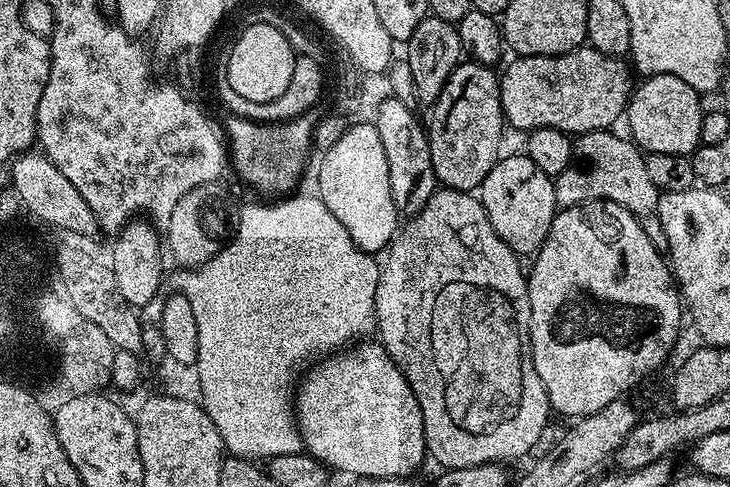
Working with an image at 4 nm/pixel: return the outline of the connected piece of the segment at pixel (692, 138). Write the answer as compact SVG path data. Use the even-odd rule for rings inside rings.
M670 74L641 79L631 93L626 109L626 121L631 139L645 153L682 154L687 156L701 147L700 131L705 109L700 108L701 93L696 92L681 78Z

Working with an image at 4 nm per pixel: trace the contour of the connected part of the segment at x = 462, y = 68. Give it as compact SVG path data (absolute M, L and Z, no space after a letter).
M460 62L449 75L445 86L431 105L432 121L427 121L426 131L430 146L430 162L434 166L437 181L443 187L453 188L459 192L475 193L480 184L490 174L490 170L500 159L502 149L500 143L504 140L506 121L500 105L500 81L497 73L489 65L475 62Z

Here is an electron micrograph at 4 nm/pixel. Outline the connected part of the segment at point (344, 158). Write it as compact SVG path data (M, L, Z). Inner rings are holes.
M353 123L344 131L342 138L338 138L338 142L334 142L334 146L330 146L330 150L323 153L322 159L324 161L320 164L319 199L323 200L330 214L334 214L334 218L338 218L342 226L346 226L346 234L350 234L352 241L361 250L373 254L383 253L398 231L398 223L396 224L398 213L390 190L390 170L386 166L386 150L382 150L382 138L378 138L375 123Z

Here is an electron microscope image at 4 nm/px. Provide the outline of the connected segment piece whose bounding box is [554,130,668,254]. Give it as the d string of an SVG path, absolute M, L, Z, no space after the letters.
M615 131L585 132L577 135L572 149L572 161L562 174L555 177L556 203L560 208L575 204L587 204L590 200L609 200L626 210L646 230L646 238L654 242L660 253L667 253L666 230L662 230L662 218L658 214L661 193L650 182L646 170L646 156L631 139L615 136Z

